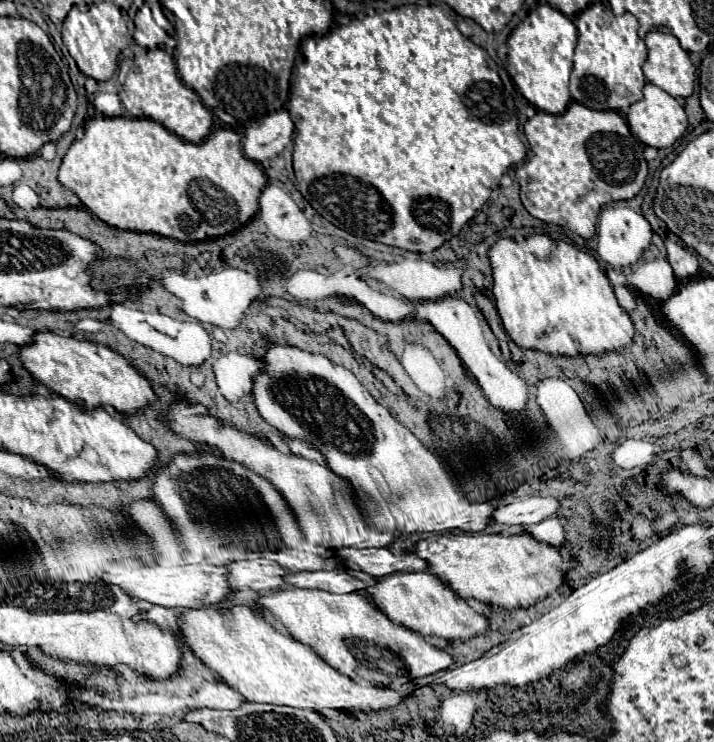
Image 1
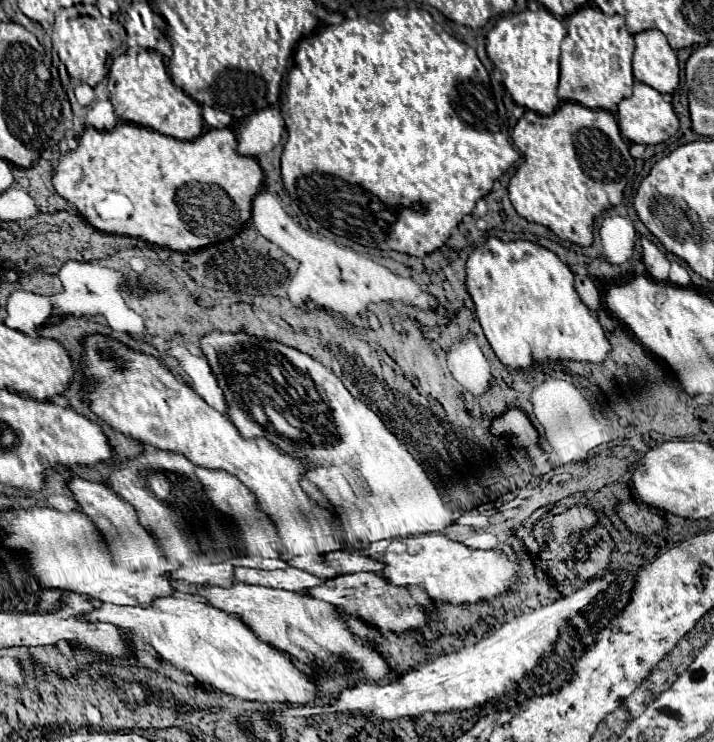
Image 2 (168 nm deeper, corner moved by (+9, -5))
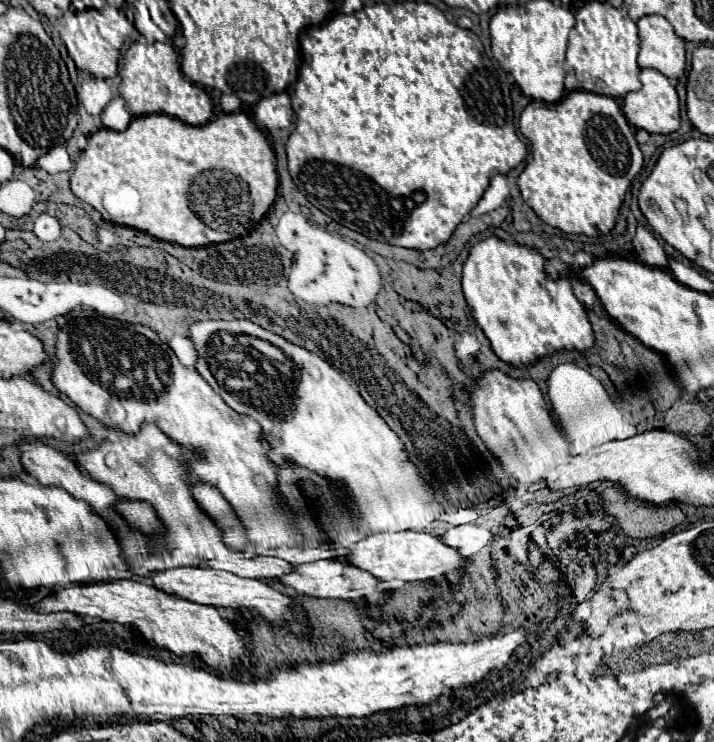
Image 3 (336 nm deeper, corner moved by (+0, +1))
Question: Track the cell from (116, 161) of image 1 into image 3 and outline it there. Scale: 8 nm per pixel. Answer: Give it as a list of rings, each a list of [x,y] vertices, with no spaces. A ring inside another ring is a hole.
[[[153,113],[135,117],[125,131],[99,129],[75,161],[71,191],[93,205],[105,221],[139,229],[155,239],[183,247],[225,243],[251,233],[277,197],[275,155],[263,129],[245,113],[221,113],[211,123],[193,127],[171,115]]]

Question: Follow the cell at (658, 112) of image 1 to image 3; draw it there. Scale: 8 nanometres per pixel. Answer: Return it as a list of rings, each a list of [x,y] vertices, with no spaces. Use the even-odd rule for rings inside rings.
[[[641,69],[639,81],[643,83],[643,87],[639,91],[631,91],[625,95],[623,99],[623,113],[627,117],[627,121],[639,129],[645,129],[649,133],[673,133],[679,129],[679,97],[675,87],[669,83],[669,79],[659,73],[657,69]]]

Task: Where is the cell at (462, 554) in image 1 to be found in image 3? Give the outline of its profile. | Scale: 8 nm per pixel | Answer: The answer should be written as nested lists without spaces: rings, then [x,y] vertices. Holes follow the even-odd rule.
[[[399,531],[399,533],[377,533],[369,535],[363,541],[349,545],[347,561],[379,581],[435,581],[435,583],[457,583],[461,579],[461,569],[465,567],[465,559],[457,553],[457,549],[447,547],[437,535],[417,533],[417,531]]]

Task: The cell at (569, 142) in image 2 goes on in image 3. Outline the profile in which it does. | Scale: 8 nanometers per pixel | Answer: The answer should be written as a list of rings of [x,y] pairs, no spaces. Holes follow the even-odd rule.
[[[571,91],[557,103],[531,101],[521,113],[519,129],[529,139],[533,155],[533,161],[525,165],[517,179],[525,203],[547,225],[557,227],[563,233],[581,233],[589,237],[609,233],[619,215],[625,191],[643,167],[643,155],[635,141],[635,131],[627,123],[617,101],[589,91]]]

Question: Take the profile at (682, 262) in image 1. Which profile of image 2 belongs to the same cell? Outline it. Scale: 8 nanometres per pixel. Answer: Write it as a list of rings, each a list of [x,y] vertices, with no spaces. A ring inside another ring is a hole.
[[[642,237],[642,249],[644,249],[644,265],[648,269],[648,273],[656,279],[656,281],[662,281],[666,283],[668,281],[668,273],[670,273],[670,261],[668,257],[648,239]]]

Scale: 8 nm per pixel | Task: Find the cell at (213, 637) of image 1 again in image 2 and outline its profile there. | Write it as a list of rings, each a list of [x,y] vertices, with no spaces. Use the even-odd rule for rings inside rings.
[[[194,595],[162,597],[152,601],[150,607],[122,607],[104,603],[84,619],[94,623],[112,623],[140,635],[144,641],[152,643],[164,661],[192,673],[200,685],[214,687],[238,699],[308,705],[320,697],[318,683],[300,671],[278,649],[260,641],[240,617],[202,603],[194,599]]]

